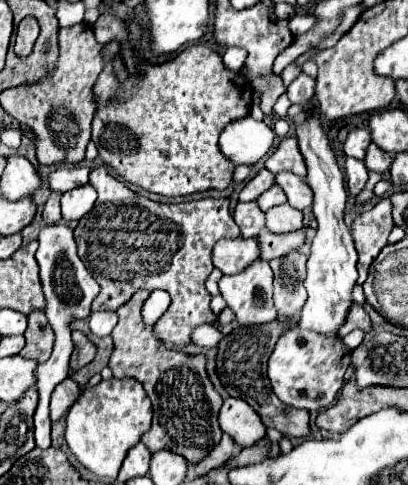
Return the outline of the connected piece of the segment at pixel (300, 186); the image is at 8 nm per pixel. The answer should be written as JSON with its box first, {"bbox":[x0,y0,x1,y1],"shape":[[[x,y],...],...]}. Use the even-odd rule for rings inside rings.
{"bbox":[274,172,312,210],"shape":[[[278,172],[274,178],[274,184],[278,184],[284,190],[284,194],[288,196],[288,204],[294,206],[296,210],[304,210],[312,204],[312,190],[296,174]]]}

